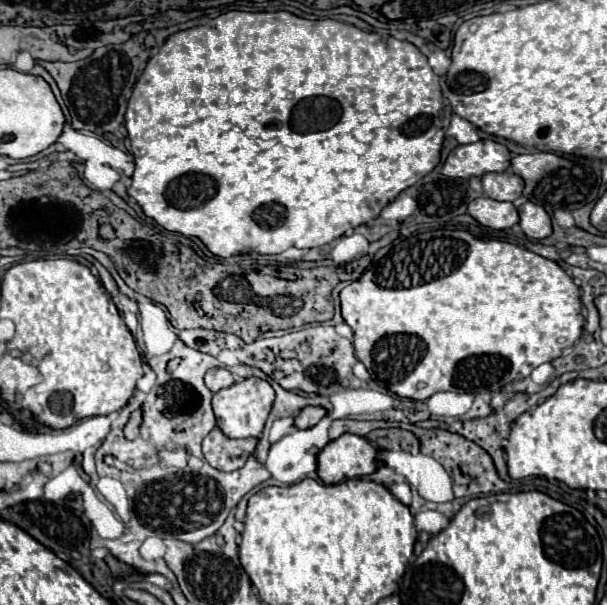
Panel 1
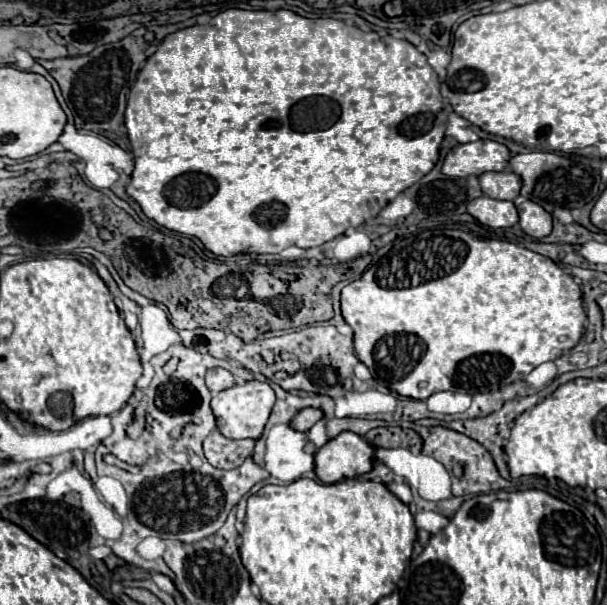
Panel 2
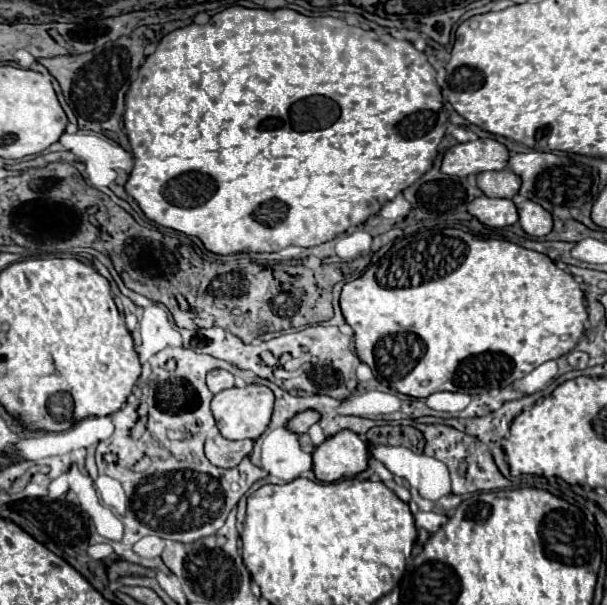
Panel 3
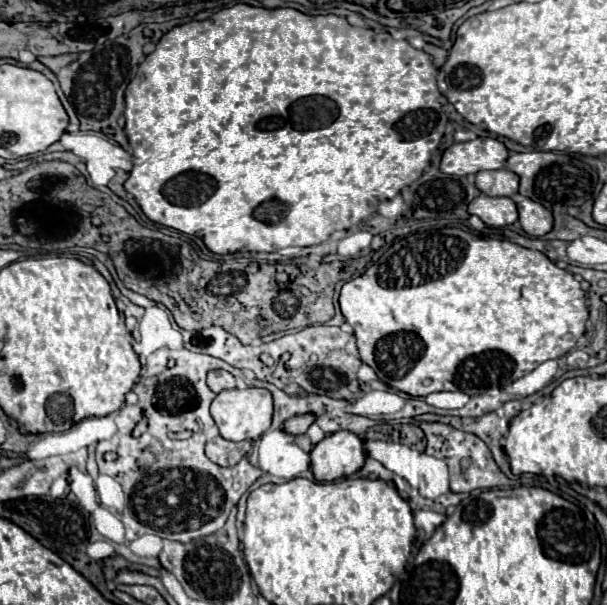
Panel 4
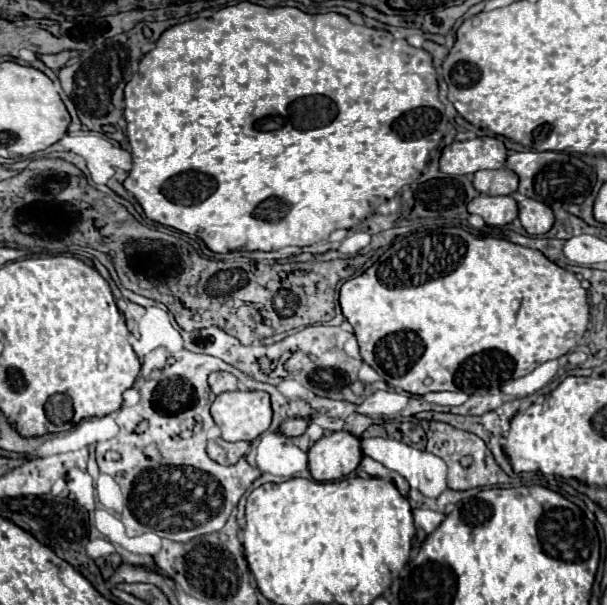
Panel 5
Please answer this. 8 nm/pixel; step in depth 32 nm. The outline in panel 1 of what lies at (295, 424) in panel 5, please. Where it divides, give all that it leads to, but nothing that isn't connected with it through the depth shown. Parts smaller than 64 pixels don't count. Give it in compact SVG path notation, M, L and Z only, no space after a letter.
M306 406L306 408L302 408L300 410L300 414L296 416L296 428L312 428L312 426L316 426L322 418L326 416L326 408L322 408L322 406Z

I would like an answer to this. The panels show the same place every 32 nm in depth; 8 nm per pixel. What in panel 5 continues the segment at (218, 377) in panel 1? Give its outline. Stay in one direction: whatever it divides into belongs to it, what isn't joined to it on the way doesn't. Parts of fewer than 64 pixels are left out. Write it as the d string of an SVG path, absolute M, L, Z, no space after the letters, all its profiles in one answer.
M212 372L208 376L208 384L210 384L210 390L214 394L222 394L226 390L236 390L238 388L238 380L230 372Z

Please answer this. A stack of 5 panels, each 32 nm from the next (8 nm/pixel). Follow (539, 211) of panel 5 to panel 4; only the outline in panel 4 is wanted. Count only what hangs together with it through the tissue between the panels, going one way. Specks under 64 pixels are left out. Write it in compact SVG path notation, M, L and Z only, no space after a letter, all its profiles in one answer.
M524 198L518 204L518 214L520 224L528 236L540 238L552 230L552 212L530 198Z

